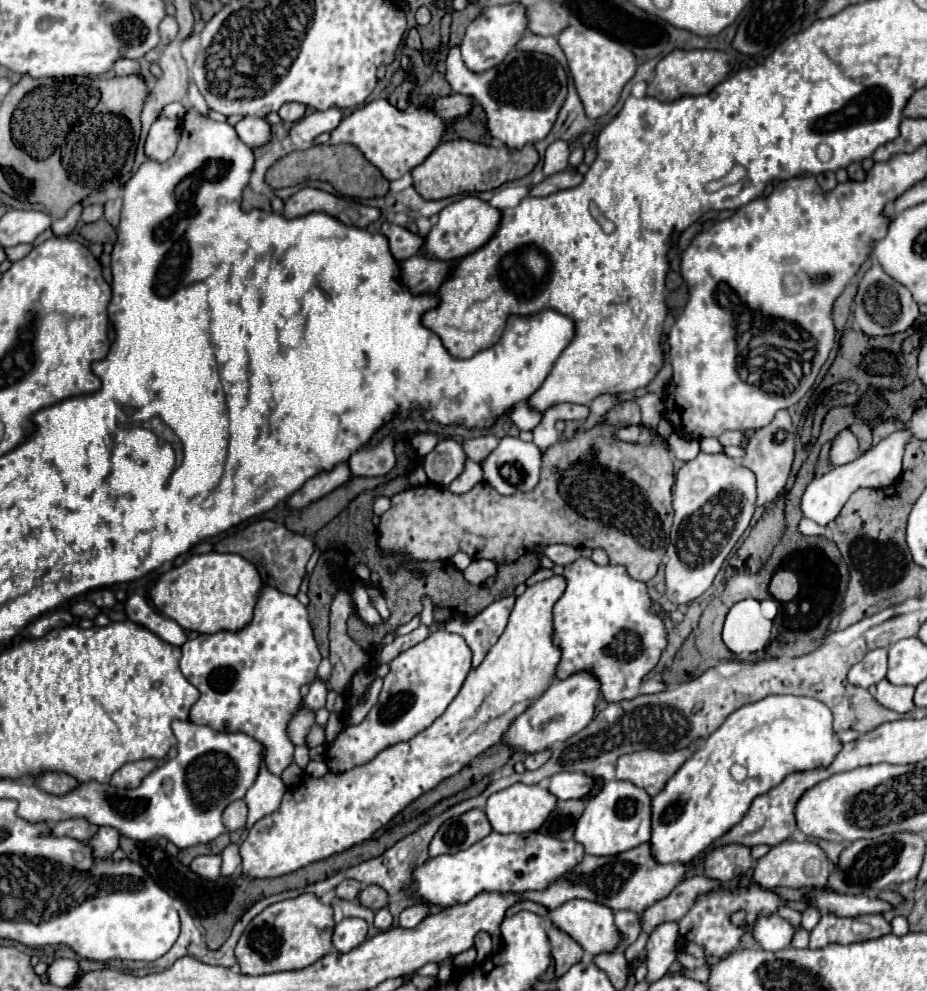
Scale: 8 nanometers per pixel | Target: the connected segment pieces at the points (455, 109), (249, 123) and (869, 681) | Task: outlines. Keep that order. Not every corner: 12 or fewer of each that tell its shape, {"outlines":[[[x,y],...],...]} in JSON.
{"outlines":[[[378,98],[330,132],[388,180],[422,164],[474,98],[398,110]],[[246,116],[236,128],[248,146],[264,146],[270,140],[270,124]],[[886,648],[870,650],[848,672],[868,688],[886,678]]]}

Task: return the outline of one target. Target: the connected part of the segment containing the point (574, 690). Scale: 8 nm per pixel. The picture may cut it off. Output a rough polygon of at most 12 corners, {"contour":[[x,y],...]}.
{"contour":[[590,670],[554,680],[504,740],[530,754],[578,734],[594,718]]}

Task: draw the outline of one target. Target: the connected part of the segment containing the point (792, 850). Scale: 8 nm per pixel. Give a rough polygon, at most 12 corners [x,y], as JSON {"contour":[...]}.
{"contour":[[782,842],[756,860],[762,888],[822,888],[830,860],[812,842]]}

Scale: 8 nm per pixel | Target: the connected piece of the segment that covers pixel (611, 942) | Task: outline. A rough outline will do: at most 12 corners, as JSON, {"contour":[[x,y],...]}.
{"contour":[[568,900],[548,910],[552,926],[588,954],[610,952],[620,934],[610,908]]}

